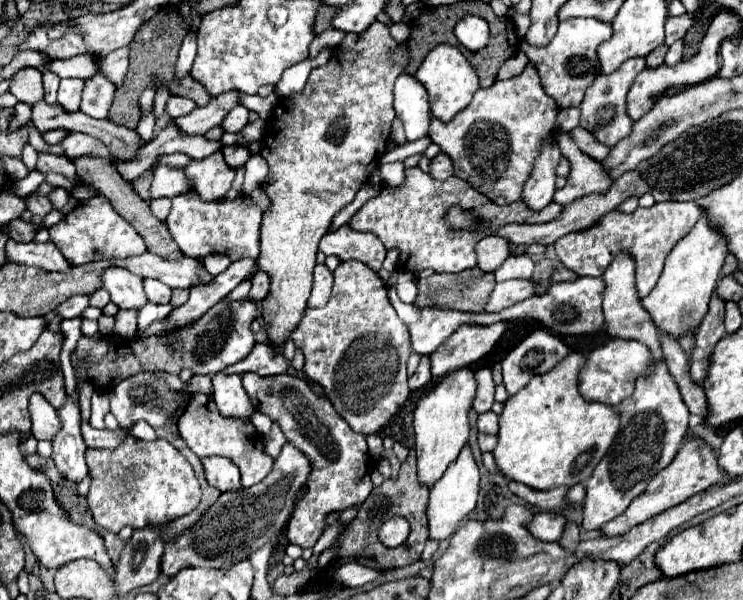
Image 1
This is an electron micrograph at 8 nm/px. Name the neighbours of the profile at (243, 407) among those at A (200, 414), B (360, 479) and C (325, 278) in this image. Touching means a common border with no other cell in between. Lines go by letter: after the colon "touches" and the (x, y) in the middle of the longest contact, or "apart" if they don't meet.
A: touches (226, 415)
B: touches (246, 392)
C: apart

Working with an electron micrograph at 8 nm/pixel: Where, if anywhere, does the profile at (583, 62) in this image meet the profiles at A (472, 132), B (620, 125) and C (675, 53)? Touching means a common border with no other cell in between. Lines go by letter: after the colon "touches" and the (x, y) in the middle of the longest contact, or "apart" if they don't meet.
A: touches (542, 87)
B: touches (588, 89)
C: apart

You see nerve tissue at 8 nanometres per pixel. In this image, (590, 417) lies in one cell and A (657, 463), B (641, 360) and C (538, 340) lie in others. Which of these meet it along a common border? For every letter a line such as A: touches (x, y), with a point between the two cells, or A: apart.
A: touches (609, 446)
B: touches (581, 392)
C: touches (538, 374)

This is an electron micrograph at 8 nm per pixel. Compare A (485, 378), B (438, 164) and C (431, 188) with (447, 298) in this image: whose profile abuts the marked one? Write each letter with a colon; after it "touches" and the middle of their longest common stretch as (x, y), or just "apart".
A: apart
B: apart
C: touches (456, 272)

